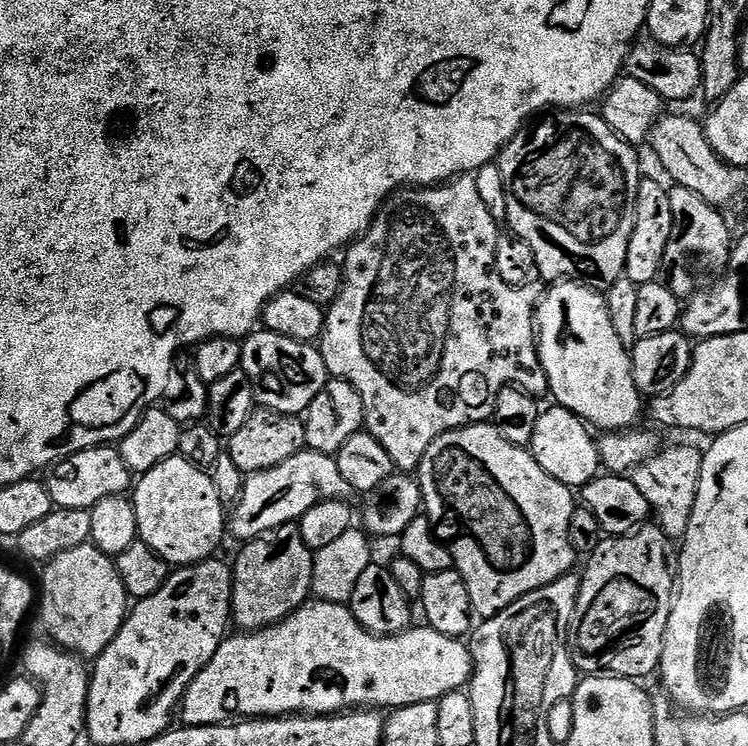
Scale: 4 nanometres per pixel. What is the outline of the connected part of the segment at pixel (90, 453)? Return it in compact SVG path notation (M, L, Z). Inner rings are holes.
M101 446L87 448L53 464L51 468L47 469L46 483L50 498L56 508L91 510L95 504L102 502L102 498L125 495L133 487L134 473L128 469L126 462L122 462L119 447Z

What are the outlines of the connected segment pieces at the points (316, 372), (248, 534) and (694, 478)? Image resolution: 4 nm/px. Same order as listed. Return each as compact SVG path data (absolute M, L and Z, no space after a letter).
M267 330L253 331L243 341L240 368L250 378L257 405L287 416L307 413L310 402L318 398L322 386L330 379L319 347Z
M301 450L270 470L253 472L245 479L240 499L230 512L230 532L240 542L256 540L283 524L295 524L314 506L327 500L348 500L353 489L347 484L333 457Z
M680 444L677 448L665 447L657 452L654 458L639 464L630 479L638 490L642 490L646 502L650 502L655 523L673 541L683 541L686 530L690 526L690 514L694 510L694 498L698 494L698 478L702 474L704 452L691 448L688 444Z

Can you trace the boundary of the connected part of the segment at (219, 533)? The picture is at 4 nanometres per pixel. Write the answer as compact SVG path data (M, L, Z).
M179 454L171 456L166 458L166 462L158 462L154 470L143 473L135 481L130 499L136 507L139 543L150 546L150 550L154 550L154 554L161 556L168 565L200 564L204 560L213 559L219 553L216 551L224 540L224 532L226 536L226 504L218 498L218 490L214 490L214 482L205 469L190 466L190 462L183 460Z

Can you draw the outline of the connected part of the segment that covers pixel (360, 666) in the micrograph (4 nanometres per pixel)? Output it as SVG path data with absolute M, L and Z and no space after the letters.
M309 599L286 619L269 628L244 630L229 635L218 646L214 658L190 682L178 705L178 720L190 728L227 724L241 718L278 716L330 716L349 710L395 710L422 702L441 700L446 694L469 687L472 650L463 639L438 634L427 626L413 626L394 636L367 632L354 618L348 604Z

